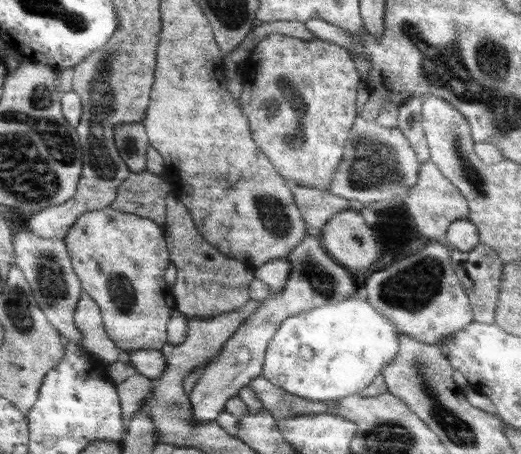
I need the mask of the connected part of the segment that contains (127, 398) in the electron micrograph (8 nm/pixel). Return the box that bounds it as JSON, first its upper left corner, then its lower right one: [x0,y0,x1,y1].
[115,371,153,435]

